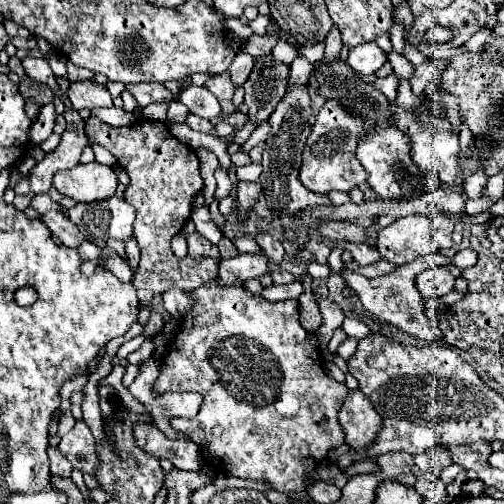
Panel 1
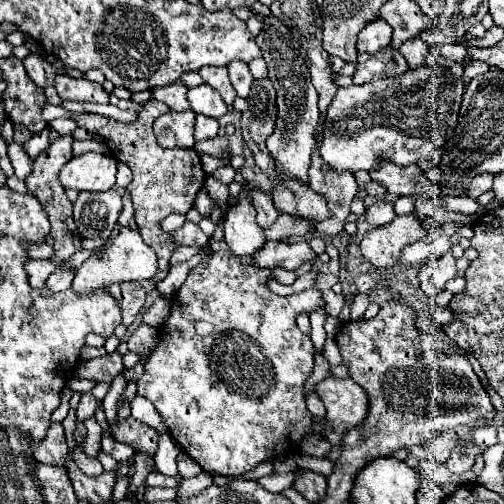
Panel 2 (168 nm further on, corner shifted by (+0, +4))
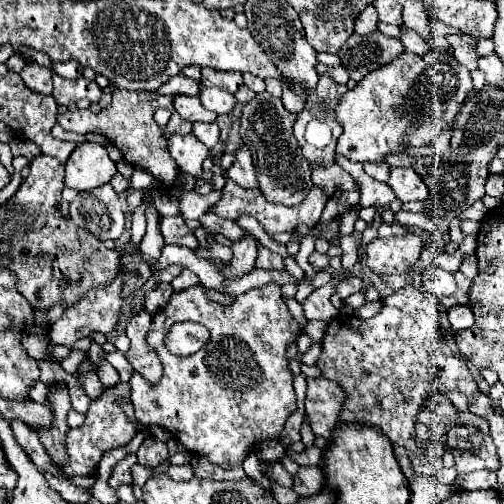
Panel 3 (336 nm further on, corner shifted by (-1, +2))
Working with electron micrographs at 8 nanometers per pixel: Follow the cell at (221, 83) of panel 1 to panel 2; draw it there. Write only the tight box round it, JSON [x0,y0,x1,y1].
[199,67,235,107]

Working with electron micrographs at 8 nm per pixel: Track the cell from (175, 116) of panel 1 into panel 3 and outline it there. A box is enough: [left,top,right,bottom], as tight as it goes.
[168,135,208,177]

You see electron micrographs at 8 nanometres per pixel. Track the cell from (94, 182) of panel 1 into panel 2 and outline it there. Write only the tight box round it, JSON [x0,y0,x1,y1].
[59,153,117,193]

